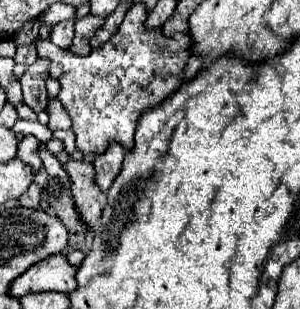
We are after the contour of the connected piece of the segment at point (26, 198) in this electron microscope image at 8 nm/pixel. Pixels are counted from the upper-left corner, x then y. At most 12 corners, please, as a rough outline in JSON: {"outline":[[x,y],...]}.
{"outline":[[36,182],[20,196],[26,208],[38,208],[42,188]]}

